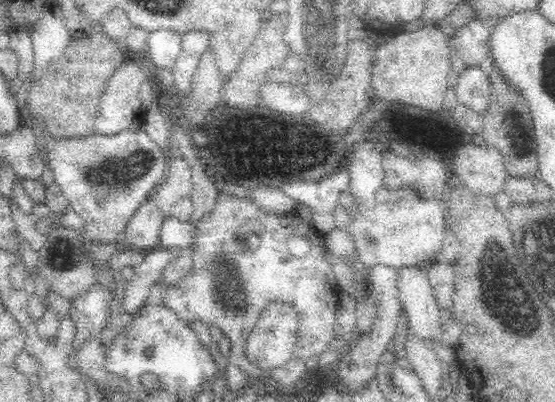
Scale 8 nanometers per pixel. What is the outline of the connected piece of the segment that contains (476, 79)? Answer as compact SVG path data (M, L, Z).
M483 65L466 67L461 73L456 73L457 87L453 88L456 95L455 100L459 100L461 104L468 106L481 114L484 112L483 108L489 102L489 79L487 79L486 69Z

